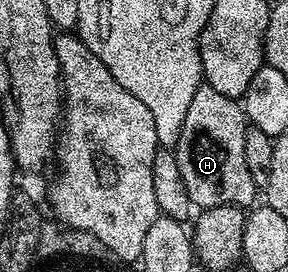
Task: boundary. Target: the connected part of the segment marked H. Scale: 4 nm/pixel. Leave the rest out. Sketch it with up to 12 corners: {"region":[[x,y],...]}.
{"region":[[207,85],[175,154],[194,208],[248,208],[245,113]]}

